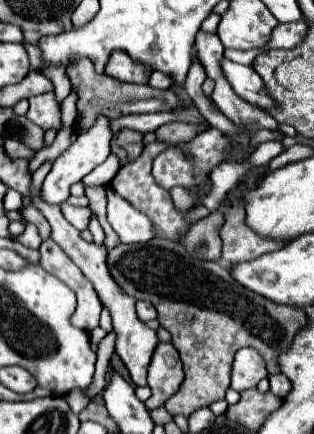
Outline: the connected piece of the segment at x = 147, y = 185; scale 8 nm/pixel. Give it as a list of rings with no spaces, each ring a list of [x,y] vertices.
[[[158,140],[152,142],[152,144],[148,144],[148,146],[144,148],[144,152],[142,152],[134,162],[130,162],[130,164],[126,164],[126,166],[122,166],[122,168],[118,170],[118,174],[114,176],[114,180],[110,182],[110,186],[112,186],[122,198],[126,198],[128,202],[132,202],[132,206],[136,206],[140,212],[144,212],[144,214],[154,222],[158,236],[164,236],[164,238],[168,238],[168,240],[178,240],[180,234],[186,234],[186,230],[188,230],[188,224],[186,224],[186,220],[184,220],[184,212],[178,212],[178,210],[174,208],[172,198],[170,198],[170,192],[164,190],[164,188],[160,188],[160,186],[154,182],[152,174],[150,174],[150,160],[154,160],[154,154],[164,152],[166,148],[168,148],[168,144],[158,142]]]

